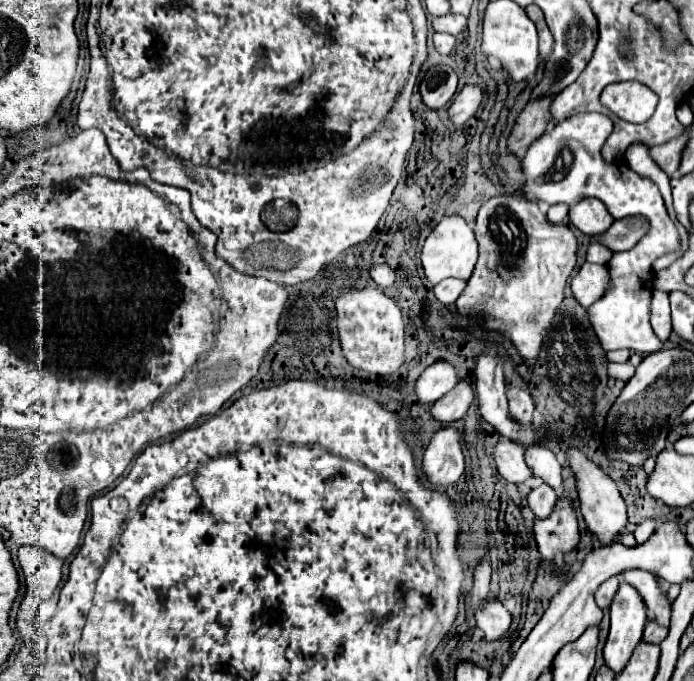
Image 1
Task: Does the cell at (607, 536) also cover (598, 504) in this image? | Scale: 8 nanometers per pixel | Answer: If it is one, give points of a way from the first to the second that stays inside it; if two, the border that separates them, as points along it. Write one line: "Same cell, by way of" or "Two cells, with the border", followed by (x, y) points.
Same cell, by way of (605, 520)

